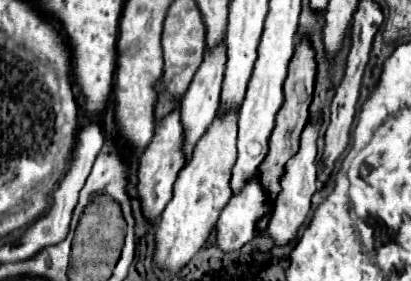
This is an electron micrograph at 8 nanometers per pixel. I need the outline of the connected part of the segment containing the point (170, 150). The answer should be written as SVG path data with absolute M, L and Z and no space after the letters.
M176 108L176 112L168 112L168 116L164 120L160 120L160 124L154 130L154 138L148 144L148 148L142 152L140 156L140 168L138 168L138 194L142 200L142 210L144 216L148 220L158 218L162 214L162 210L166 208L166 204L172 198L172 184L178 176L178 172L182 170L184 162L184 152L182 152L182 128L180 128L180 108Z

